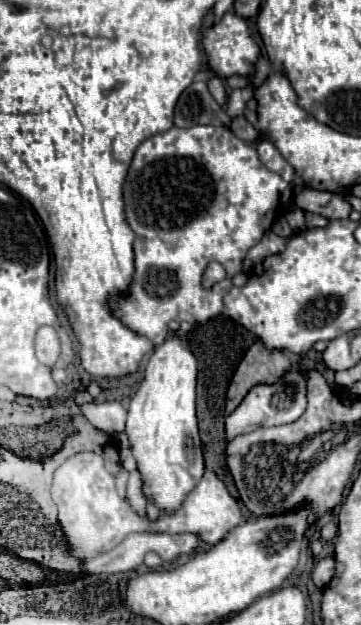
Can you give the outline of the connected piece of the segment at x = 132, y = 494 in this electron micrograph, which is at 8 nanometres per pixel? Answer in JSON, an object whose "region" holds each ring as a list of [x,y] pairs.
{"region":[[[137,470],[130,472],[126,487],[126,498],[138,515],[145,516],[147,500],[142,492],[142,485],[140,473]]]}

